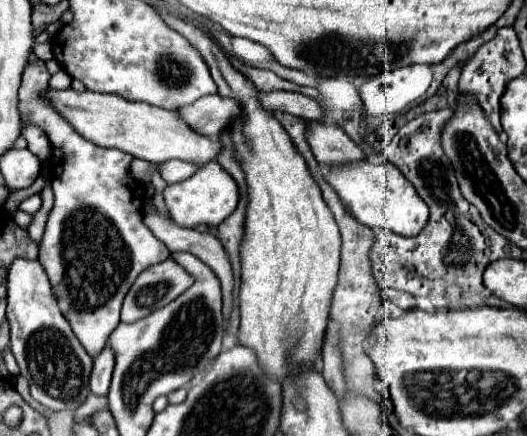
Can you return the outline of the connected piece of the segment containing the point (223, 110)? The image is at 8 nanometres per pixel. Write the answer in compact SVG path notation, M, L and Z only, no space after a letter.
M217 94L199 98L193 104L181 106L177 110L179 118L185 120L191 130L203 134L207 138L219 138L219 134L241 114L239 102L231 98L221 98Z

